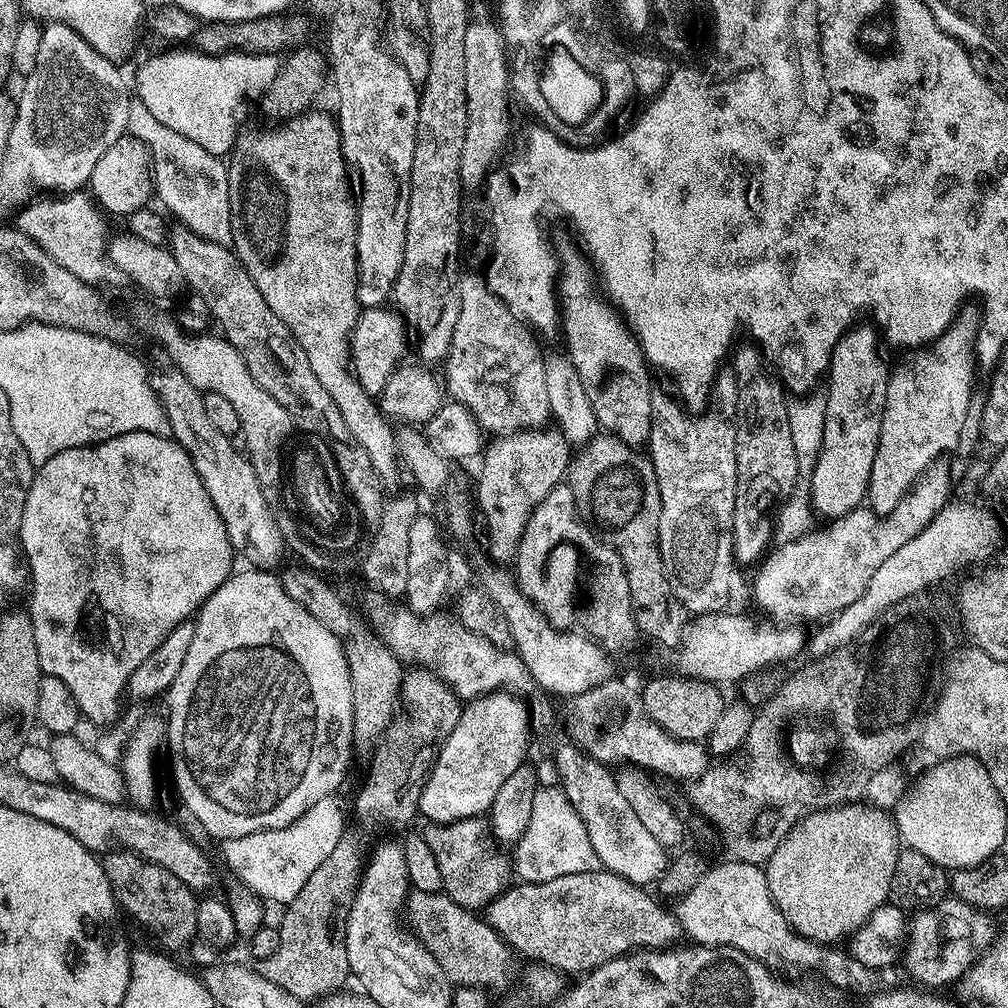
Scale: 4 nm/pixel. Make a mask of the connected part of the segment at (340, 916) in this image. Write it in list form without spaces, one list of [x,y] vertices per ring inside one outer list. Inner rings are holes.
[[[346,830],[342,838],[338,838],[338,846],[329,854],[322,866],[310,874],[306,886],[298,890],[298,894],[283,909],[284,917],[278,921],[280,941],[278,950],[270,954],[270,958],[259,961],[258,971],[270,982],[282,986],[290,994],[294,994],[305,1002],[314,1002],[320,997],[345,987],[350,980],[348,959],[346,958],[346,922],[350,914],[350,906],[356,897],[356,887],[360,884],[360,878],[364,875],[366,867],[366,848],[352,830]]]

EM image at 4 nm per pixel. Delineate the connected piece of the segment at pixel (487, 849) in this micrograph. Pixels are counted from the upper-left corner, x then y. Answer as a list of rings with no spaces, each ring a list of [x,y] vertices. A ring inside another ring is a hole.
[[[479,816],[443,824],[443,830],[432,832],[430,847],[430,850],[434,850],[434,858],[438,858],[438,870],[442,870],[443,891],[458,906],[469,910],[487,909],[493,900],[498,899],[510,887],[514,871],[509,853],[502,850],[492,835],[491,823]]]

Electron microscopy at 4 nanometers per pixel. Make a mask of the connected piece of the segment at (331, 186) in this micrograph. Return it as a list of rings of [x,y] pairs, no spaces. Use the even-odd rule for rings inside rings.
[[[309,110],[303,115],[293,116],[291,120],[281,123],[278,127],[281,128],[277,132],[243,133],[241,131],[239,133],[238,139],[226,160],[229,178],[230,218],[233,226],[232,248],[236,257],[242,262],[242,266],[250,274],[250,278],[254,278],[254,286],[258,286],[262,298],[266,298],[266,306],[270,306],[270,310],[274,310],[274,314],[278,314],[278,318],[282,318],[286,330],[290,330],[290,334],[296,339],[298,346],[302,346],[303,352],[306,353],[306,359],[310,362],[310,370],[314,370],[314,378],[318,378],[318,382],[322,382],[323,388],[326,389],[326,394],[330,394],[330,398],[334,398],[334,406],[338,406],[342,419],[346,422],[346,430],[350,430],[350,434],[362,446],[362,450],[366,450],[366,454],[370,454],[370,462],[374,462],[374,470],[380,475],[381,481],[389,482],[388,480],[392,480],[396,476],[396,464],[398,468],[398,449],[394,428],[391,428],[393,425],[390,423],[389,417],[381,412],[379,403],[356,381],[356,374],[352,371],[350,363],[352,358],[352,331],[362,311],[362,305],[358,298],[360,271],[358,270],[358,246],[356,245],[358,200],[354,195],[353,181],[352,184],[348,181],[350,169],[348,161],[344,158],[337,121],[329,113],[328,117],[326,113],[316,111]]]

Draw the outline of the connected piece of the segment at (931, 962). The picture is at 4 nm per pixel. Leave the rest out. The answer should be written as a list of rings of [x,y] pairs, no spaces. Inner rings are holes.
[[[944,898],[935,906],[921,908],[924,909],[913,920],[911,917],[907,925],[902,965],[917,980],[917,985],[928,990],[940,990],[951,980],[959,981],[977,959],[976,940],[972,937],[974,909],[955,898]]]

